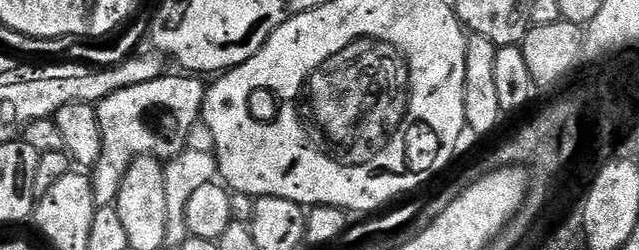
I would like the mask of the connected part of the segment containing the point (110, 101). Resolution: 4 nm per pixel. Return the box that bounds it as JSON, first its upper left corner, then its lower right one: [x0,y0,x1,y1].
[90,73,205,207]

